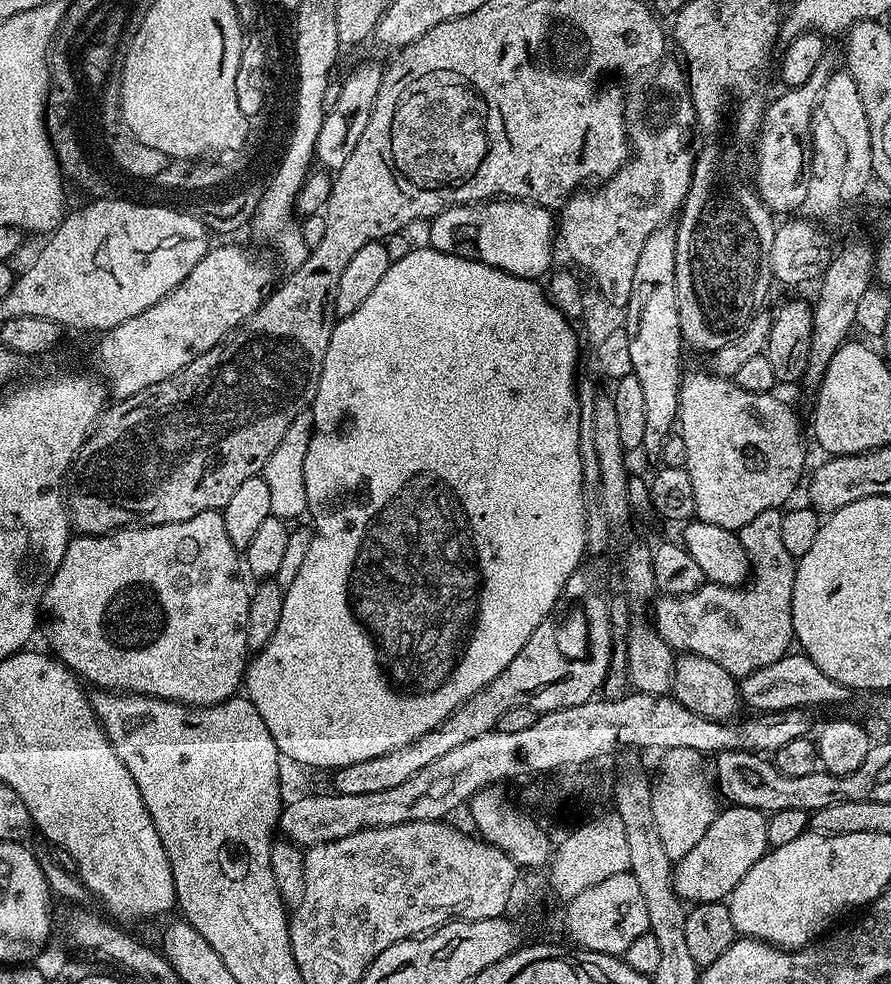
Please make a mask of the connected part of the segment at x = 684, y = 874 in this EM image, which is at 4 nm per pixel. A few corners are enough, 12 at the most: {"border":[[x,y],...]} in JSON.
{"border":[[717,813],[675,861],[689,905],[727,899],[769,849],[765,813]]}

